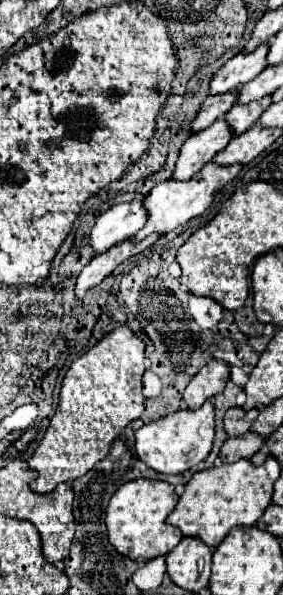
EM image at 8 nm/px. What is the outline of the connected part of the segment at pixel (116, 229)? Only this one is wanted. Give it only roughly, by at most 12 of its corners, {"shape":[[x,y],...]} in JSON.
{"shape":[[143,199],[101,213],[95,253],[127,241],[147,223]]}

